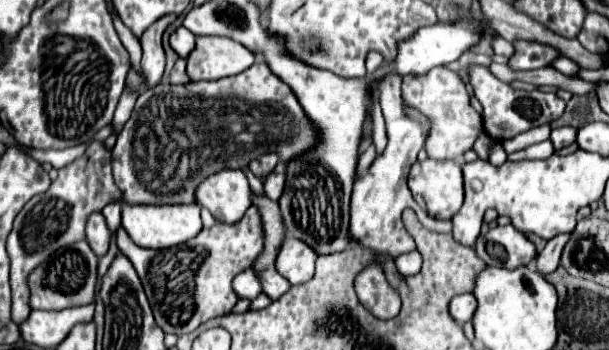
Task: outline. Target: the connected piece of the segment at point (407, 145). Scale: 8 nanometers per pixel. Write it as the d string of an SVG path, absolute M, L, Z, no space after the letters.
M390 72L382 78L382 82L378 82L378 92L380 92L380 104L382 104L382 114L386 118L386 132L388 132L388 146L386 150L372 162L372 166L368 168L366 174L362 174L356 182L354 182L354 190L352 190L352 200L350 200L350 238L354 240L354 244L364 246L368 250L372 250L376 256L388 256L392 260L396 260L402 254L414 252L416 250L416 242L412 240L412 236L404 230L402 226L402 210L404 208L412 208L418 214L418 220L422 222L424 228L428 230L436 230L436 232L452 232L452 222L442 222L442 220L432 220L426 216L426 212L416 204L416 200L412 198L412 192L408 188L408 174L412 164L416 162L418 152L424 146L426 140L426 118L422 118L422 114L408 110L402 104L402 96L400 96L400 84L402 84L402 76L396 72Z

